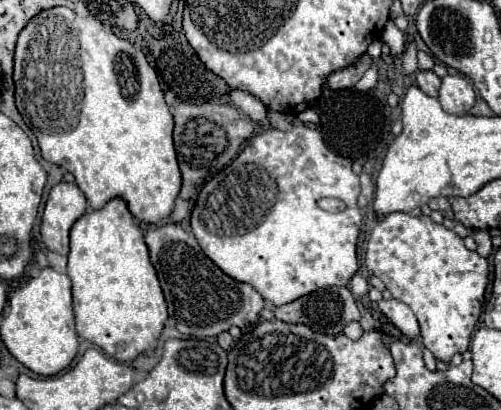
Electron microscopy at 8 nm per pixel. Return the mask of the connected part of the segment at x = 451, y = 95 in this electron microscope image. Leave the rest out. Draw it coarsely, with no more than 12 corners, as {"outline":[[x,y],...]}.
{"outline":[[465,76],[441,80],[439,102],[455,116],[475,104],[473,84]]}

